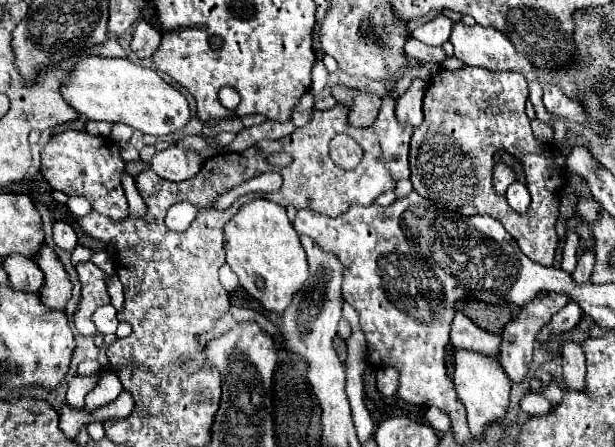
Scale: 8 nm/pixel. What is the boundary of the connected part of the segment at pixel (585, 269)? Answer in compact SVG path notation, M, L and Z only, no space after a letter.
M586 250L580 258L578 258L578 266L574 270L574 280L576 282L588 282L590 274L592 274L592 268L594 268L594 250Z

